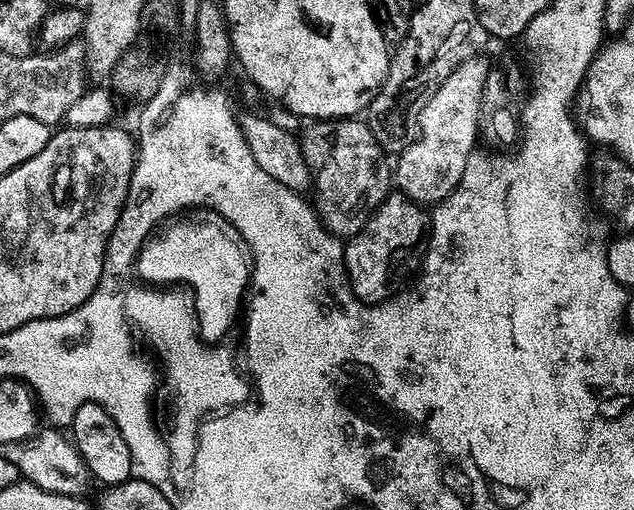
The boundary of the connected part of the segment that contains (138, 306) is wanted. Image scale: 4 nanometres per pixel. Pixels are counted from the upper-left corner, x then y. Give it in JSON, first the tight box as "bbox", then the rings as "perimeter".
{"bbox":[122,284,252,484],"perimeter":[[[154,284],[137,285],[127,285],[122,291],[126,317],[139,331],[142,329],[146,333],[147,340],[154,345],[155,352],[166,365],[166,374],[174,389],[174,406],[178,409],[170,426],[170,434],[168,430],[170,480],[175,484],[186,484],[194,471],[198,432],[204,419],[215,412],[241,407],[249,394],[251,397],[252,386],[247,379],[246,382],[242,379],[241,372],[234,367],[234,358],[226,344],[202,341],[194,303],[185,289],[159,288]]]}

